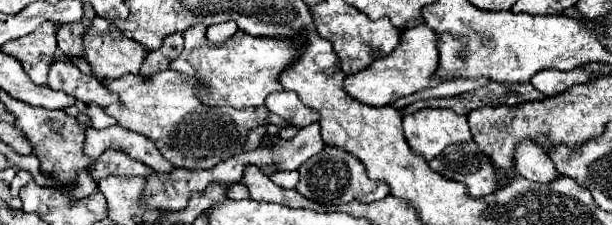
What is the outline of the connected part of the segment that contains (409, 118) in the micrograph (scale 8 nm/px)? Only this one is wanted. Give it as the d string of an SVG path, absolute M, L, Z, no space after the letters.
M420 109L404 117L404 137L416 155L434 159L452 143L470 139L466 117L452 109Z

